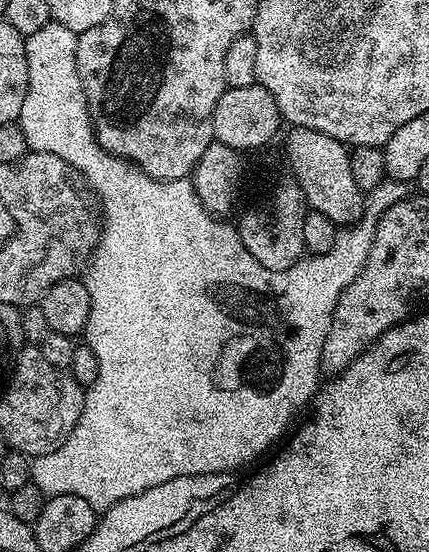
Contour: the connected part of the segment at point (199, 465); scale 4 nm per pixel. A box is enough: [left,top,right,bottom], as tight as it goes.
[18,22,410,513]

